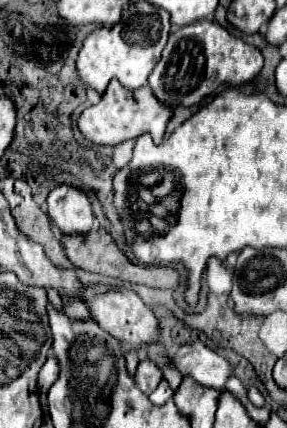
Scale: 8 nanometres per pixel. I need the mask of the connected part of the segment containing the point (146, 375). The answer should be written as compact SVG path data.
M149 360L139 362L137 372L135 372L135 376L133 376L135 386L137 386L141 392L145 392L145 396L149 396L149 394L157 388L157 384L161 382L161 378L163 378L163 372L159 370L157 364L153 364L153 362L149 362Z

